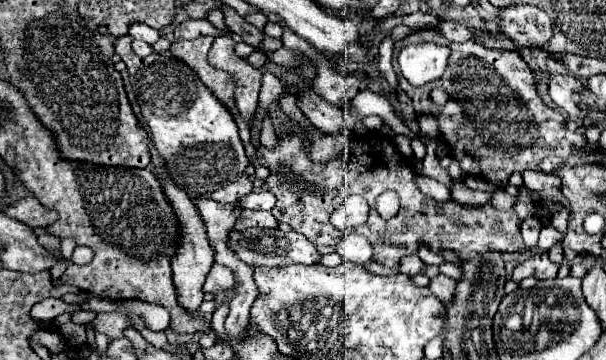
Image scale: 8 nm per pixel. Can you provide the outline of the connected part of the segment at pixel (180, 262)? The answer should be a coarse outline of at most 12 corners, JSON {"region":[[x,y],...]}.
{"region":[[160,176],[180,226],[172,260],[178,300],[196,310],[214,264],[204,220],[188,194]]}

